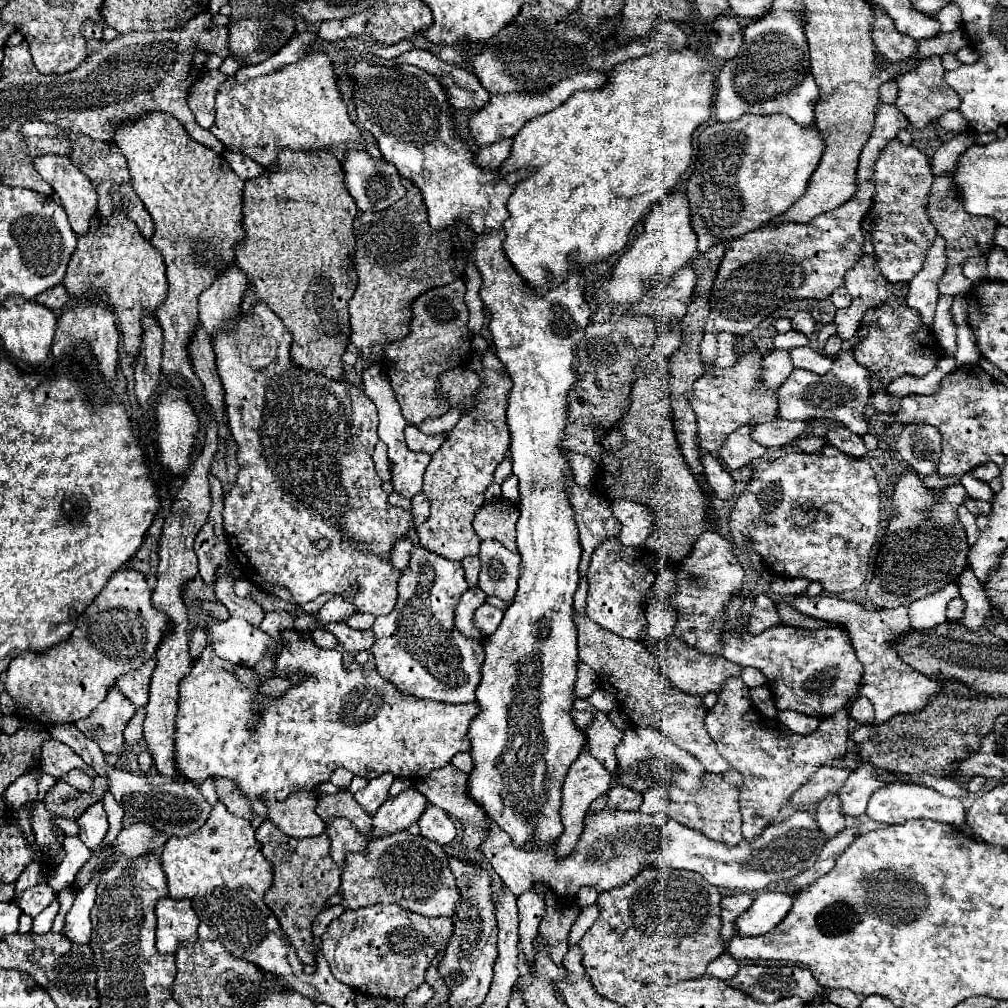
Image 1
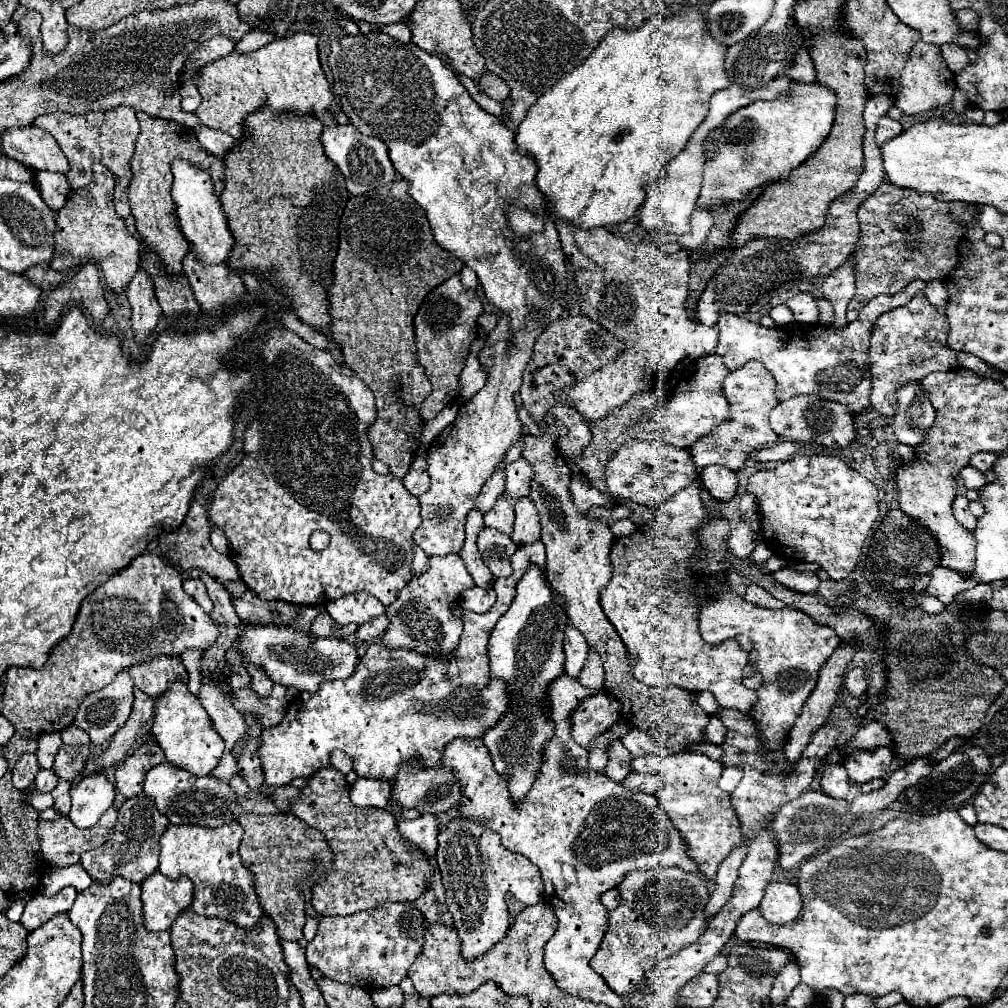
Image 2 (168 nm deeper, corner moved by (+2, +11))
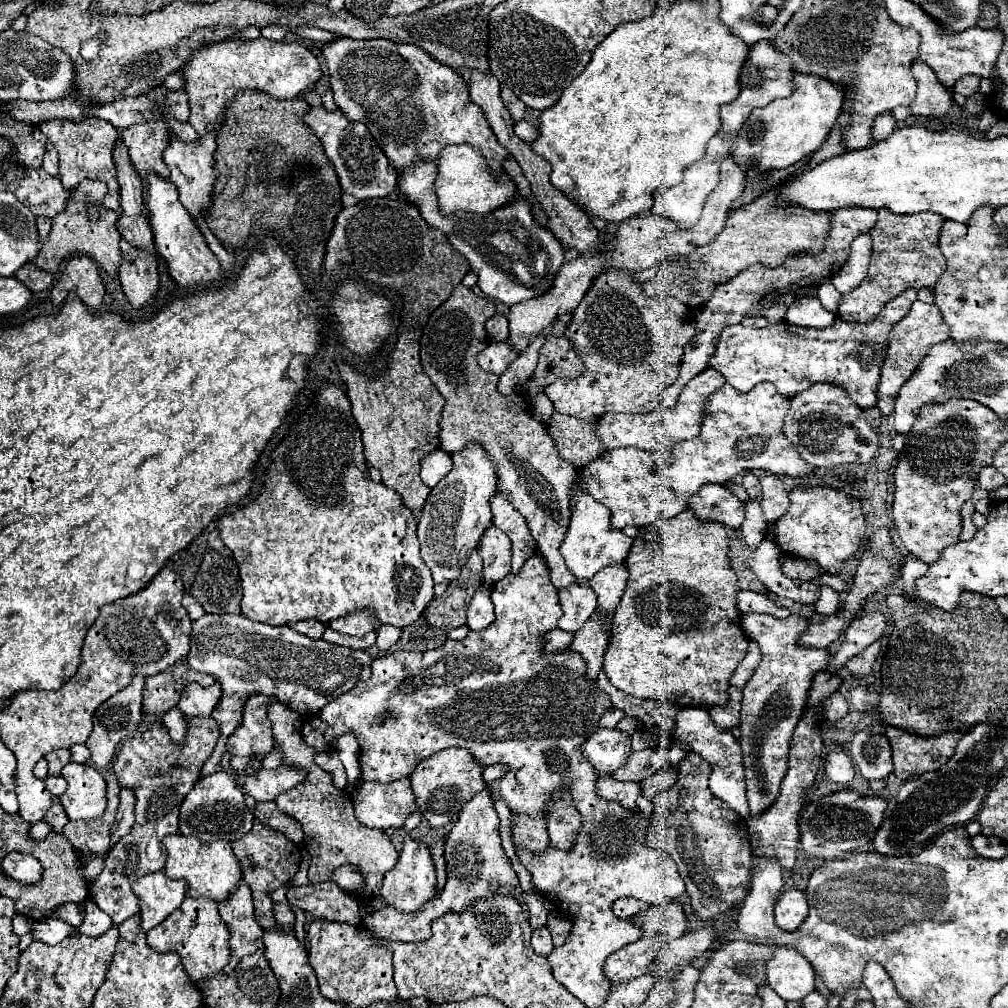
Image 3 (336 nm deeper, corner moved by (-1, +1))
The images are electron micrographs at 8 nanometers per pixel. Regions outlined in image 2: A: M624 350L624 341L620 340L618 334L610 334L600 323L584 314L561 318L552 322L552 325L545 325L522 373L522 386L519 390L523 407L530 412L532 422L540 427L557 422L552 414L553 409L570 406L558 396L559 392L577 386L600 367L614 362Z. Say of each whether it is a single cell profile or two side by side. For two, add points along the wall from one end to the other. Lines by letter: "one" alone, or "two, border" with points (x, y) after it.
A: one

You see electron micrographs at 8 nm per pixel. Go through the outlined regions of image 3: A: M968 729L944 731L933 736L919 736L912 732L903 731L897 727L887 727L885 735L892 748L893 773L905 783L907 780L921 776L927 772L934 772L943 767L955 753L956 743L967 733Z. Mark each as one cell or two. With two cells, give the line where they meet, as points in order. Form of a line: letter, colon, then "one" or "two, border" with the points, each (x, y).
A: one

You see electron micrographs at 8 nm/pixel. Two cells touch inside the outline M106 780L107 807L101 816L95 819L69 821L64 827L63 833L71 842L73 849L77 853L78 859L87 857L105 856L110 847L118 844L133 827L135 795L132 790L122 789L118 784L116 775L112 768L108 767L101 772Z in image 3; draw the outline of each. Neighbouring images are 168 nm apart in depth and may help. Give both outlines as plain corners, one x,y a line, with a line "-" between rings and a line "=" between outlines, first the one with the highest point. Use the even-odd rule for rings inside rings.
108,767
101,773
106,780
106,810
95,819
69,821
63,830
78,859
105,856
110,849
111,825
115,820
122,788
112,768
=
127,788
120,790
119,801
115,820
111,825
110,847
118,844
119,840
128,834
135,821
135,795
133,791

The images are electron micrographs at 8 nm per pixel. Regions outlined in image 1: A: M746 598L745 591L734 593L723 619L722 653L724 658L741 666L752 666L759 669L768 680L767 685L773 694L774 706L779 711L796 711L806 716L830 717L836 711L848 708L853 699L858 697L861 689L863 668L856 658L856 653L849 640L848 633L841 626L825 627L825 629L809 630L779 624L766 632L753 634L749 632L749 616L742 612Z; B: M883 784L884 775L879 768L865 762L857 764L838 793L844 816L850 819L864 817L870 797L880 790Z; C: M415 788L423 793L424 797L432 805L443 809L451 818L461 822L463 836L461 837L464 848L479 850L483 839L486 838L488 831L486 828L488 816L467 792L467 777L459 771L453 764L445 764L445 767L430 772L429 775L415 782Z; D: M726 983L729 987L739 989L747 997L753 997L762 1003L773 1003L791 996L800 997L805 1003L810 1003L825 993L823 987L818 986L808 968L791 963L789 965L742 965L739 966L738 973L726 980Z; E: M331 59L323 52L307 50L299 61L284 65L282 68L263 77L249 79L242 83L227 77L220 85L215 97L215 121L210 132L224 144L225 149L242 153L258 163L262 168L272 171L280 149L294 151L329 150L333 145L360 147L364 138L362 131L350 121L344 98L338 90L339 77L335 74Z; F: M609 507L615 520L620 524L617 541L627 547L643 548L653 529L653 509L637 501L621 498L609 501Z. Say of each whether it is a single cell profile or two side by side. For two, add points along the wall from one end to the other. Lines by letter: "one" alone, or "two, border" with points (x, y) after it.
A: one
B: one
C: one
D: one
E: one
F: one

